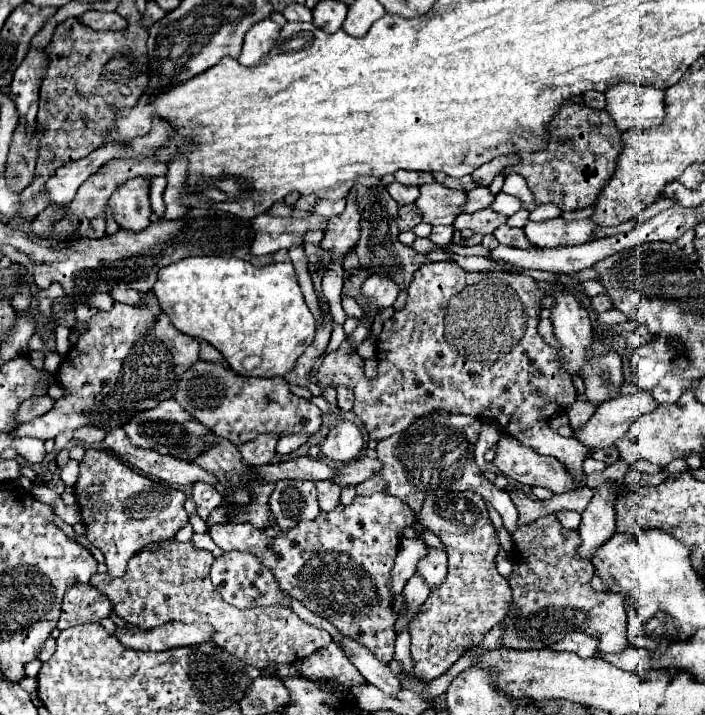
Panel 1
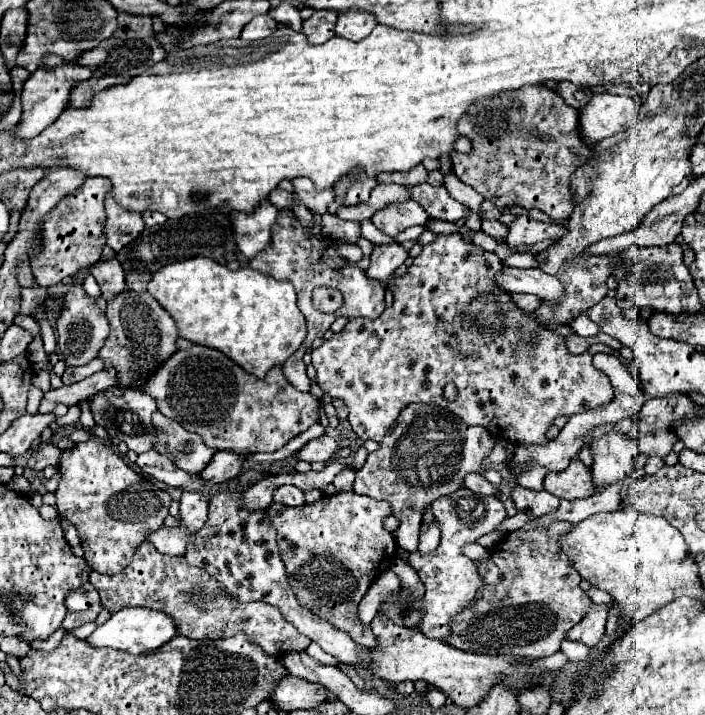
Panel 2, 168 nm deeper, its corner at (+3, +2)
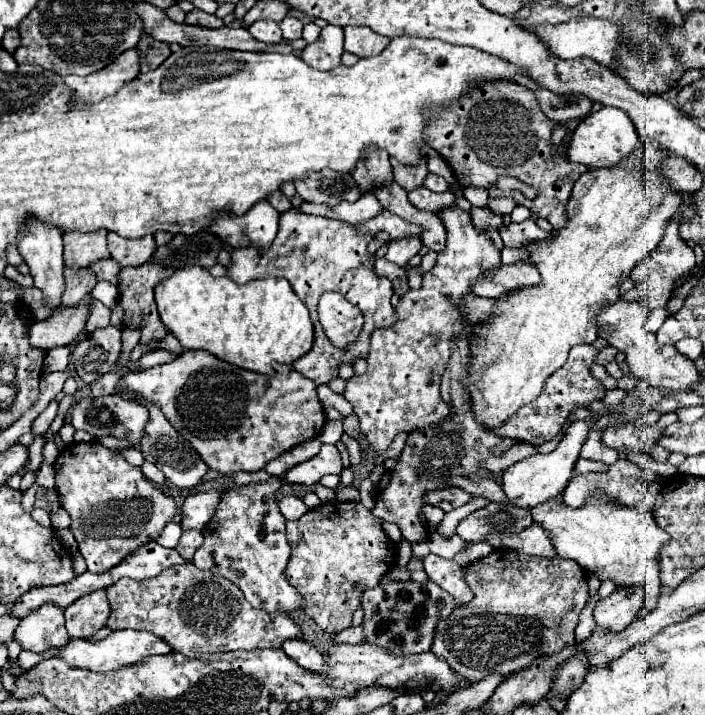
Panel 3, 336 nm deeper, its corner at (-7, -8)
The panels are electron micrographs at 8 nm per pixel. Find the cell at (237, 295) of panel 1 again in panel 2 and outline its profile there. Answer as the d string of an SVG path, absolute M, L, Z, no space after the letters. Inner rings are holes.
M189 258L167 264L165 268L157 270L147 288L175 320L181 338L223 352L225 356L235 360L243 370L255 374L257 378L263 378L269 368L283 364L301 346L307 334L305 316L297 308L293 284L279 282L269 274L261 274L251 268L241 268L233 272L211 258Z

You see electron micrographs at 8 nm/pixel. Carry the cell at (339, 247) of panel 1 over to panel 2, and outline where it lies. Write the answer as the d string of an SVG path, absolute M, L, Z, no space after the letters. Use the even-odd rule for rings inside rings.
M357 172L357 176L345 176L345 180L339 180L335 184L337 196L333 204L329 204L329 212L335 214L339 206L353 206L363 200L369 200L369 194L377 184L377 178L361 176L361 172Z

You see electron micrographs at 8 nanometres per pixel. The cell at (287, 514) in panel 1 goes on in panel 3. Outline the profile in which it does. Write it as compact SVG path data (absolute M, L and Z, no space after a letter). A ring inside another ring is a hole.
M287 494L279 500L279 508L287 520L299 520L309 510L301 498L291 496L291 494Z

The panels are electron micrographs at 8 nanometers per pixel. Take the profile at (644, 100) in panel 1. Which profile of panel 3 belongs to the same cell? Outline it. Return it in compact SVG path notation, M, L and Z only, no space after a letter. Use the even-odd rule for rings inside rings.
M603 106L597 112L591 112L575 128L569 144L569 158L589 168L611 166L611 162L617 162L619 158L623 158L623 154L629 154L637 146L639 146L639 132L635 130L635 124L627 116L627 112L613 106Z

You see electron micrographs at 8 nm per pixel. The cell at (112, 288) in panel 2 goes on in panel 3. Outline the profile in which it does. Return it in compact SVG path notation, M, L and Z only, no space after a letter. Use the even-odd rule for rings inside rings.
M111 258L109 260L103 260L103 262L95 262L95 266L91 266L93 274L97 276L97 280L107 280L111 284L119 284L119 270L121 266L117 262L113 262Z

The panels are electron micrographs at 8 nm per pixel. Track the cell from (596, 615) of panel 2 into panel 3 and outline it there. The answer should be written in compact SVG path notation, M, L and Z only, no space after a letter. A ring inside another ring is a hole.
M615 590L609 598L603 598L595 606L595 622L605 632L621 632L635 620L643 606L643 590Z

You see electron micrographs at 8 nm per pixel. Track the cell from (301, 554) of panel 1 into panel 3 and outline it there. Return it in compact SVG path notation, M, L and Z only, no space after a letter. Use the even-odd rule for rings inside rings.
M331 502L309 510L299 520L287 522L287 540L291 544L287 580L303 596L307 614L329 634L351 626L363 592L375 588L397 564L397 546L361 502Z

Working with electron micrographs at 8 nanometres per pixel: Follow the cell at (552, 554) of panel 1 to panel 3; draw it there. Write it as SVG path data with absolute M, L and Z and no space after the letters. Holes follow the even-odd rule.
M501 548L501 550L495 550L491 552L489 556L481 558L481 560L475 560L467 566L467 582L471 582L471 588L473 588L473 602L469 602L467 606L459 606L453 610L451 618L439 622L439 630L435 630L435 642L431 646L431 650L443 658L447 658L447 662L451 662L451 668L457 672L457 674L463 674L463 678L467 682L479 682L483 680L485 676L489 674L513 674L521 668L527 668L533 660L541 658L541 656L549 656L549 654L555 654L559 650L563 650L565 646L573 646L573 630L579 622L579 614L581 610L585 608L585 604L589 602L589 592L587 592L587 576L583 572L583 568L577 564L577 562L567 562L559 556L555 556L553 560L549 558L541 558L541 556L527 556L527 554L521 554L517 550L509 550L509 548Z

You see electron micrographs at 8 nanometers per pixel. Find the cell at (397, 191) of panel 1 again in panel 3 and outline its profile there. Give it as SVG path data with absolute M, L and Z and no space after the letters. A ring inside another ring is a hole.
M363 194L357 202L339 202L337 206L327 206L327 204L311 204L311 202L303 202L301 212L305 214L317 214L317 216L325 216L325 218L335 218L339 222L345 224L365 224L371 218L379 216L383 212L381 202L377 200L375 194Z

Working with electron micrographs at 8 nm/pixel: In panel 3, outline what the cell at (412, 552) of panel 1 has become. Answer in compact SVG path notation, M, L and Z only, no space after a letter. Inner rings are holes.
M351 626L339 634L335 634L335 642L347 642L347 644L363 644L365 642L365 632L361 630L363 626Z

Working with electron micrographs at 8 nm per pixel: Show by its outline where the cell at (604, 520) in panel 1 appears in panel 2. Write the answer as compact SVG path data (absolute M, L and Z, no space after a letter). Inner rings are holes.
M607 432L591 442L593 454L593 482L597 486L609 486L623 480L627 472L633 472L633 458L639 454L637 444L621 432Z

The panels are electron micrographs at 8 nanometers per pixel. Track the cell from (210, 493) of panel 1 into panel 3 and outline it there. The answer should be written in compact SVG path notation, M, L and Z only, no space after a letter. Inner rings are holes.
M185 530L185 532L181 534L181 540L179 540L179 544L177 544L175 550L177 550L185 560L191 560L193 554L195 554L195 550L197 550L201 544L203 544L203 532L201 532L201 530Z

